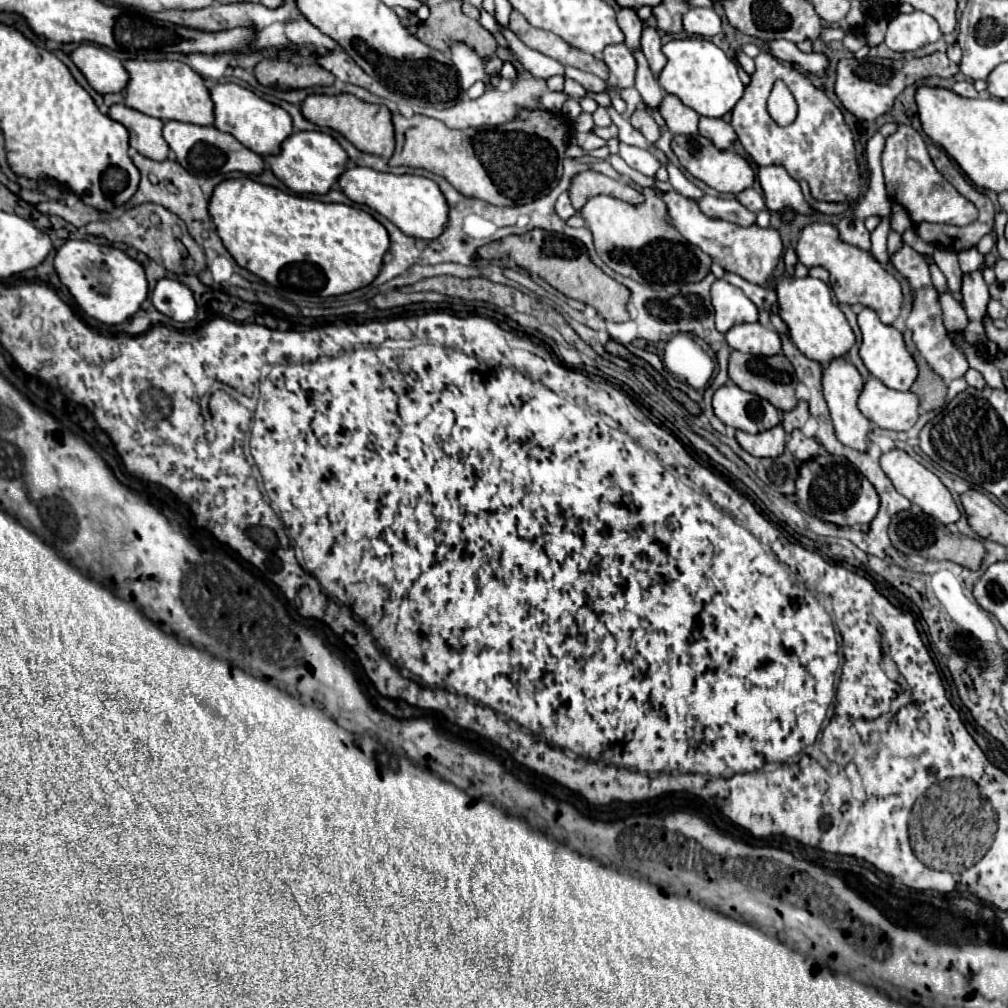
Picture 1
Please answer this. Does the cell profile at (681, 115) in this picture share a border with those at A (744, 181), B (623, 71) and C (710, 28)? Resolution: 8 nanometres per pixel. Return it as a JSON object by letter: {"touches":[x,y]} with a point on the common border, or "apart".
{"A":{"touches":[685,135]},"B":"apart","C":"apart"}

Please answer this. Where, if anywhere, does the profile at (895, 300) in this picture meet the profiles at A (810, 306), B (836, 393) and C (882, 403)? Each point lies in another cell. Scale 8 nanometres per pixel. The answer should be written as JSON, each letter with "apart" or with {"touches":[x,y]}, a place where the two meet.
{"A":{"touches":[832,294]},"B":"apart","C":"apart"}

